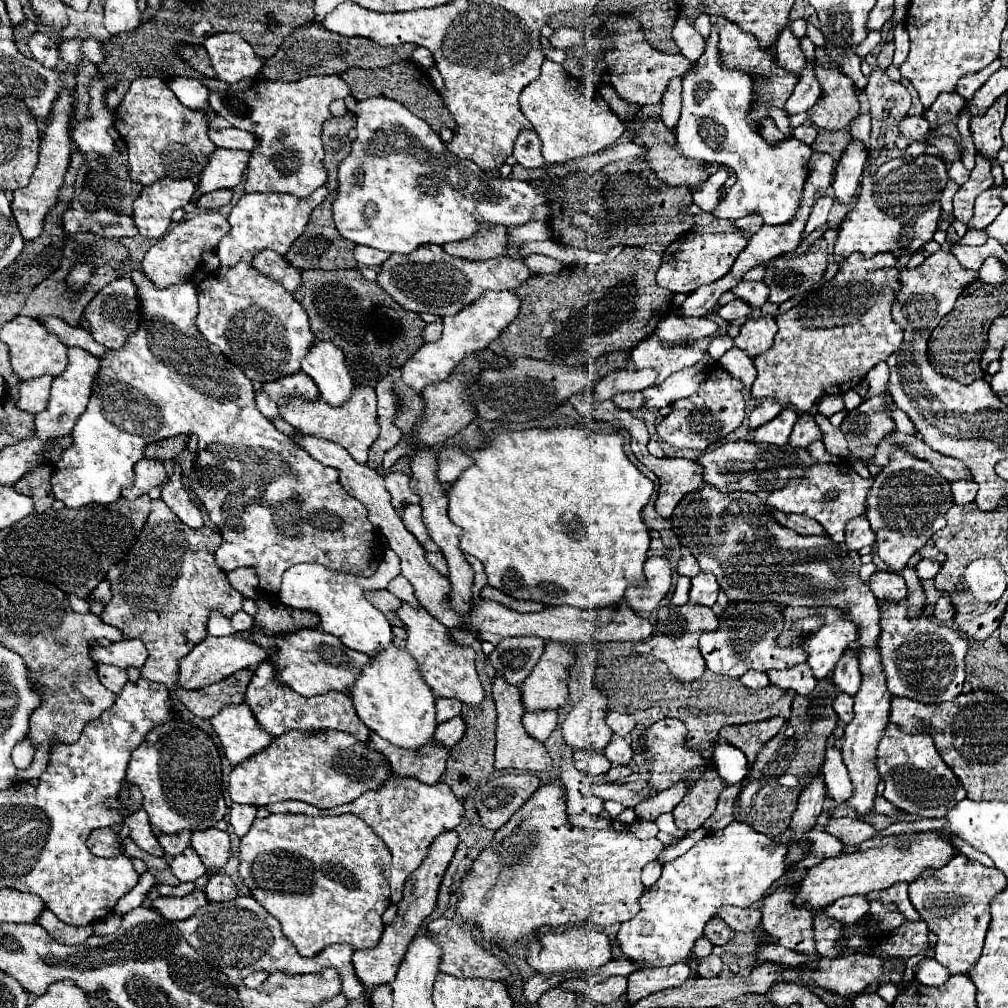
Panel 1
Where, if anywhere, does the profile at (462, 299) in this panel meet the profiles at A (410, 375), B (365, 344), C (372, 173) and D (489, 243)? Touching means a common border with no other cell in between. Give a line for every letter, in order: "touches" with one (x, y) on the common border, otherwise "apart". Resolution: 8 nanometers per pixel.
A: touches (475, 301)
B: touches (395, 299)
C: touches (416, 248)
D: touches (468, 258)

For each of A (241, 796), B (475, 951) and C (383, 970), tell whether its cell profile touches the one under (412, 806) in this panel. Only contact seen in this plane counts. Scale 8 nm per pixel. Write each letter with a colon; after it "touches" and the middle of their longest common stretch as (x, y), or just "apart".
A: touches (334, 806)
B: apart
C: touches (421, 861)

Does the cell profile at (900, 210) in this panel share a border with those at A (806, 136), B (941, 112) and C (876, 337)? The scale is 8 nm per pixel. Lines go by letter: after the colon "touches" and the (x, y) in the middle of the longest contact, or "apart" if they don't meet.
A: apart
B: apart
C: touches (873, 255)

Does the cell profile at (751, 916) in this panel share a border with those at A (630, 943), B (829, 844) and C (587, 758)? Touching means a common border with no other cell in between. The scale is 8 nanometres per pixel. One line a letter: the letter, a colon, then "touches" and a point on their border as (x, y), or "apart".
A: touches (731, 905)
B: apart
C: apart

